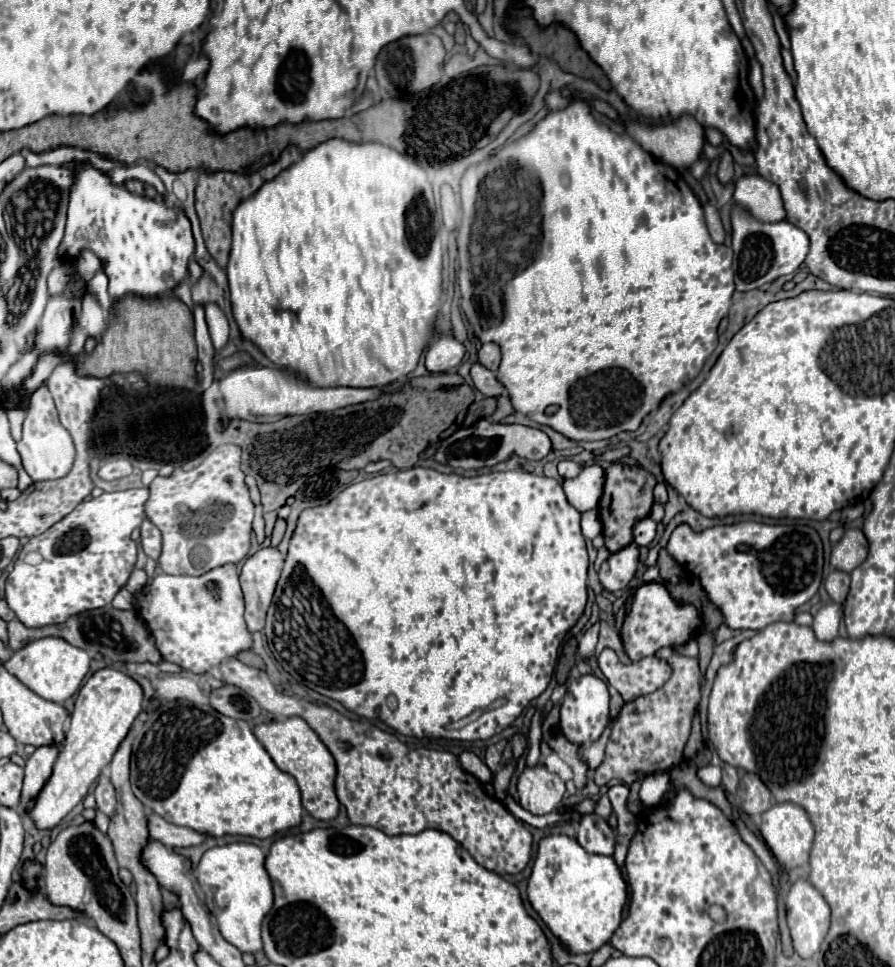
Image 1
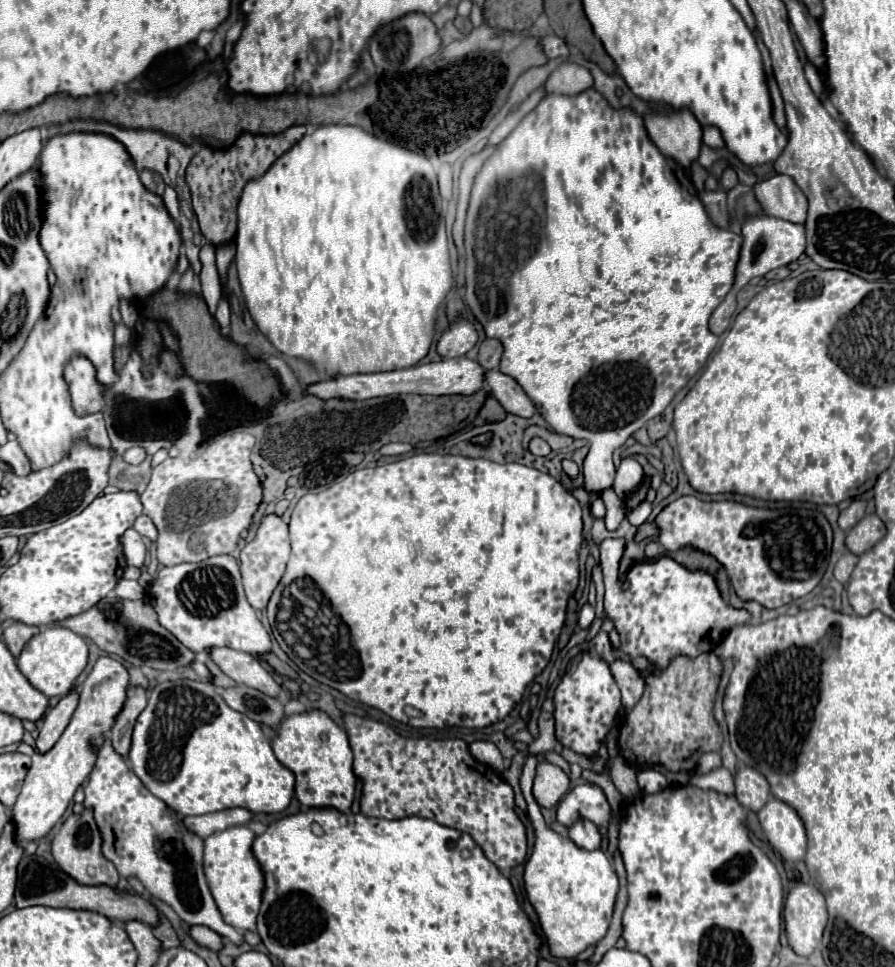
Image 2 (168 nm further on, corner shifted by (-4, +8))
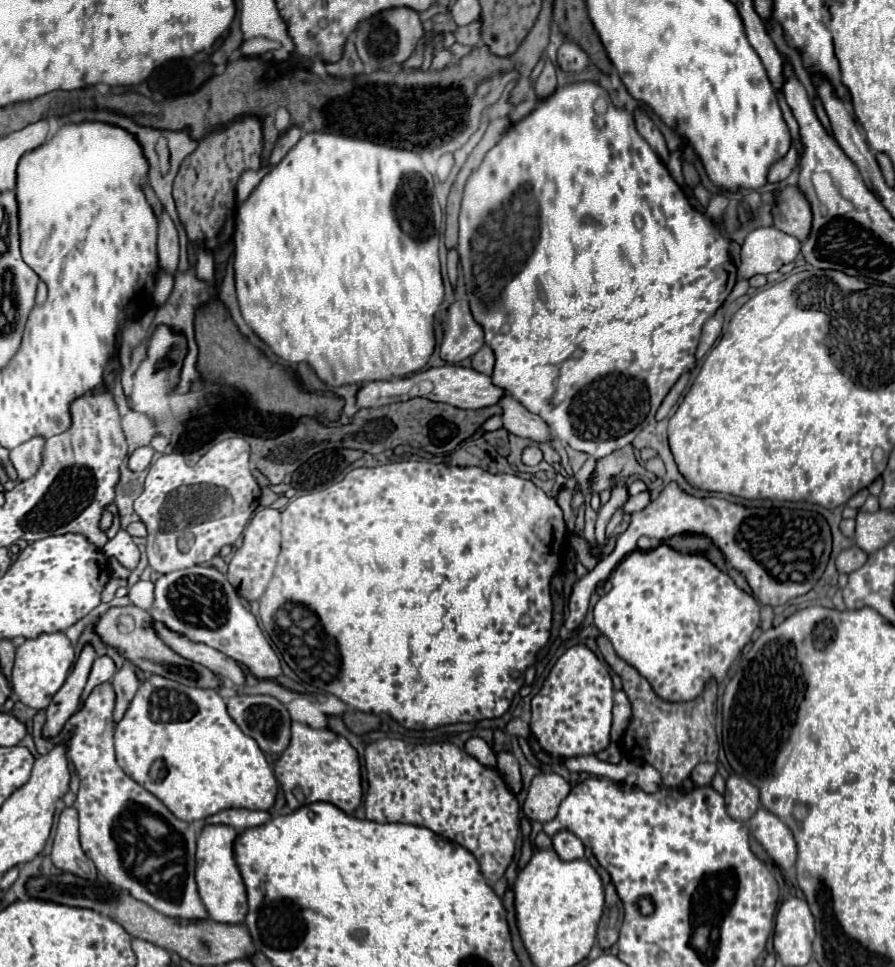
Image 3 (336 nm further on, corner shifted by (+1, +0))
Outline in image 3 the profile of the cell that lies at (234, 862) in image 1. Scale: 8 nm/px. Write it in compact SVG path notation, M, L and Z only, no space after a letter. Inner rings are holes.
M205 825L197 837L197 867L195 881L199 889L199 897L211 919L221 923L243 923L247 913L247 897L245 885L241 881L241 873L233 859L233 841L237 831L229 825Z

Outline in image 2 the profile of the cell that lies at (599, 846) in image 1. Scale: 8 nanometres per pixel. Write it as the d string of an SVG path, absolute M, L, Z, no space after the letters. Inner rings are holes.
M580 819L578 823L574 823L570 829L568 829L568 835L570 839L578 845L578 847L584 847L588 851L592 849L598 849L600 843L602 843L602 835L598 831L598 827L588 821L588 819Z

